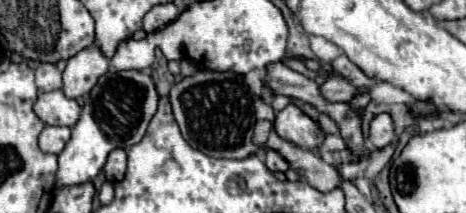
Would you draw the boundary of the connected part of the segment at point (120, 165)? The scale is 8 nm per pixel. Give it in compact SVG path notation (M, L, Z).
M114 148L110 152L104 172L110 182L118 182L124 178L124 172L126 172L126 150L124 148Z

